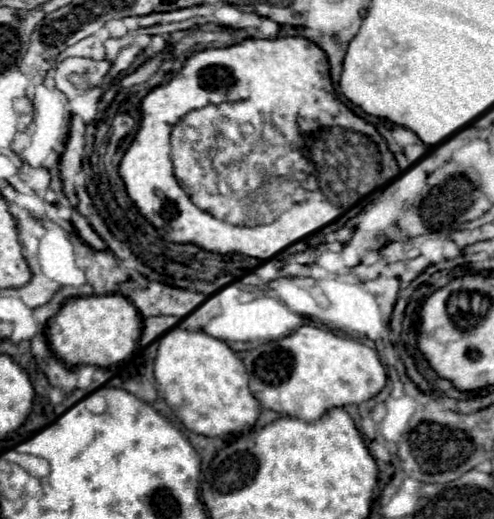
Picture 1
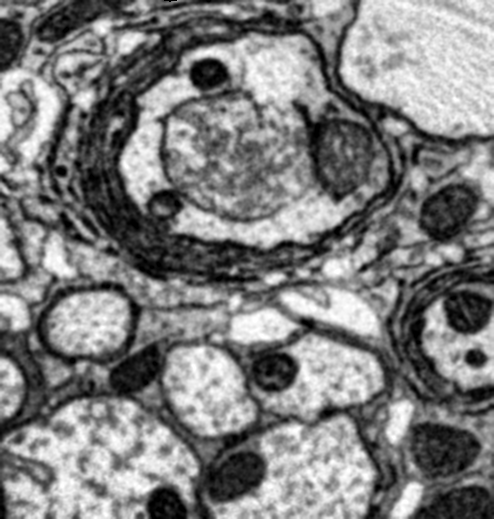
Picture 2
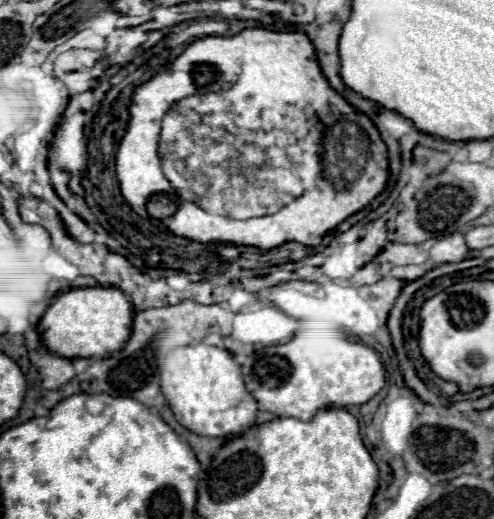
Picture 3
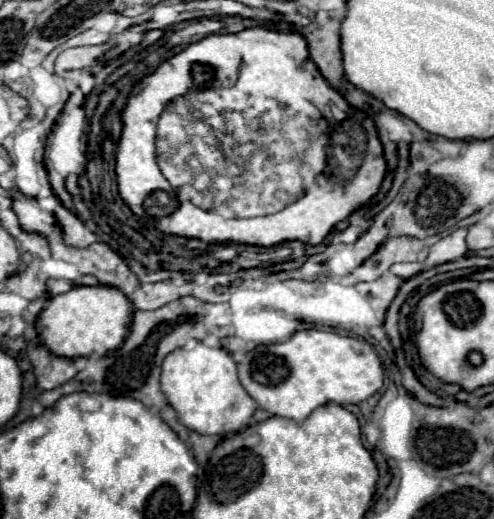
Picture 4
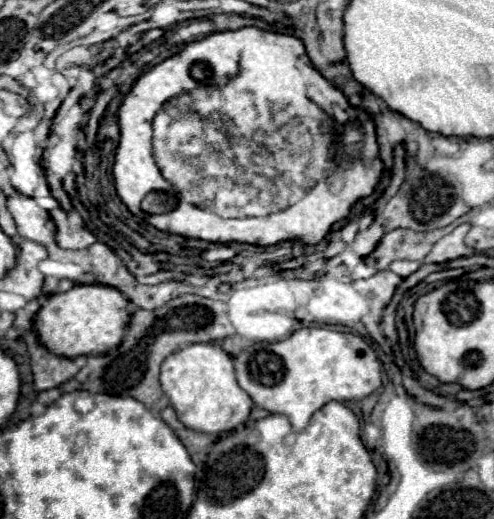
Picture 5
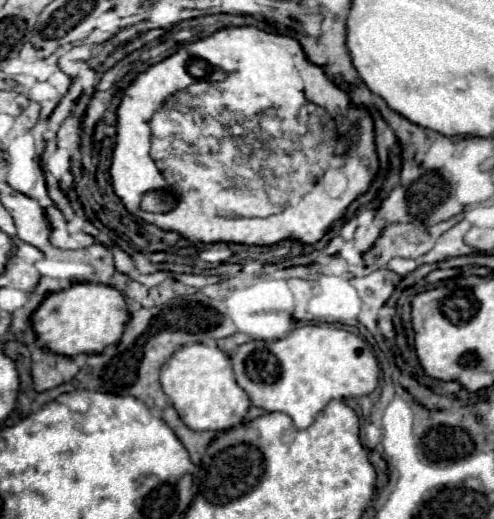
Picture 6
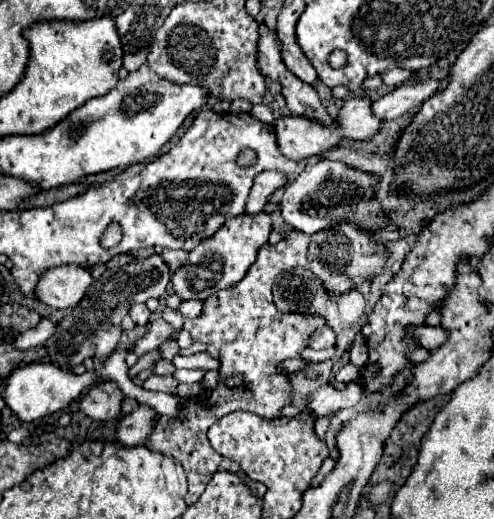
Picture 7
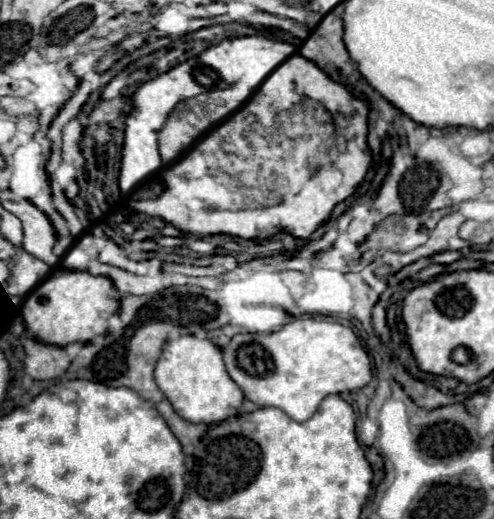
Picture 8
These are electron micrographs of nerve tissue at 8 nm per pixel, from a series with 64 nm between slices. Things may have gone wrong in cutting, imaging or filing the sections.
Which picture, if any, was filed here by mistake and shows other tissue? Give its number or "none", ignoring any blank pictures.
7

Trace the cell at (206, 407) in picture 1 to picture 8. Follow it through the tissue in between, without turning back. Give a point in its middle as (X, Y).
(191, 375)

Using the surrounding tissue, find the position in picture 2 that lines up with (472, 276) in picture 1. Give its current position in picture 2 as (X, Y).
(475, 281)

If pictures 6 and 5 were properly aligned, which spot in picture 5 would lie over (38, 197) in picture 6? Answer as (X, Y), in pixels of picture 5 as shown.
(38, 197)

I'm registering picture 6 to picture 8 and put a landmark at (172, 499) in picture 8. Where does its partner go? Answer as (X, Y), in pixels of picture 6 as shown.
(177, 505)

